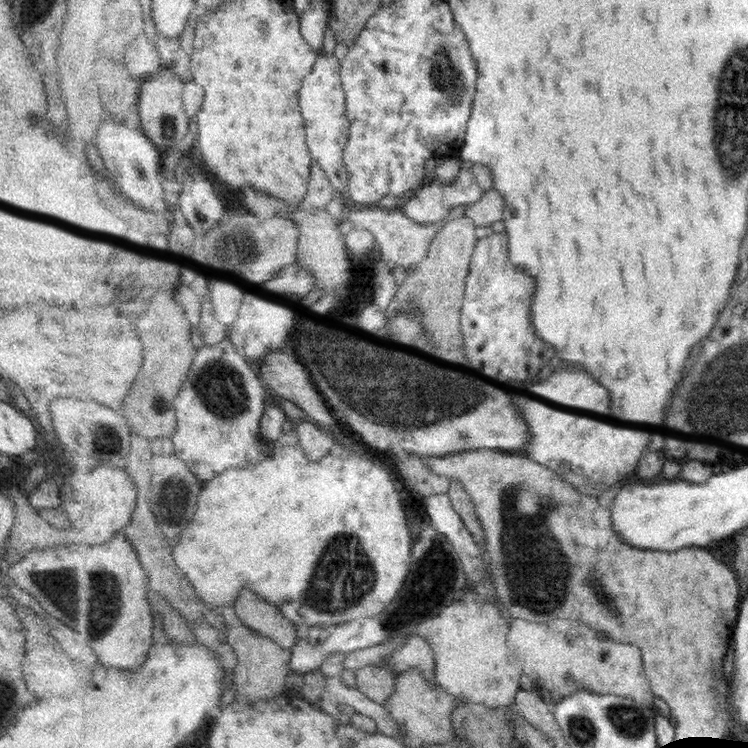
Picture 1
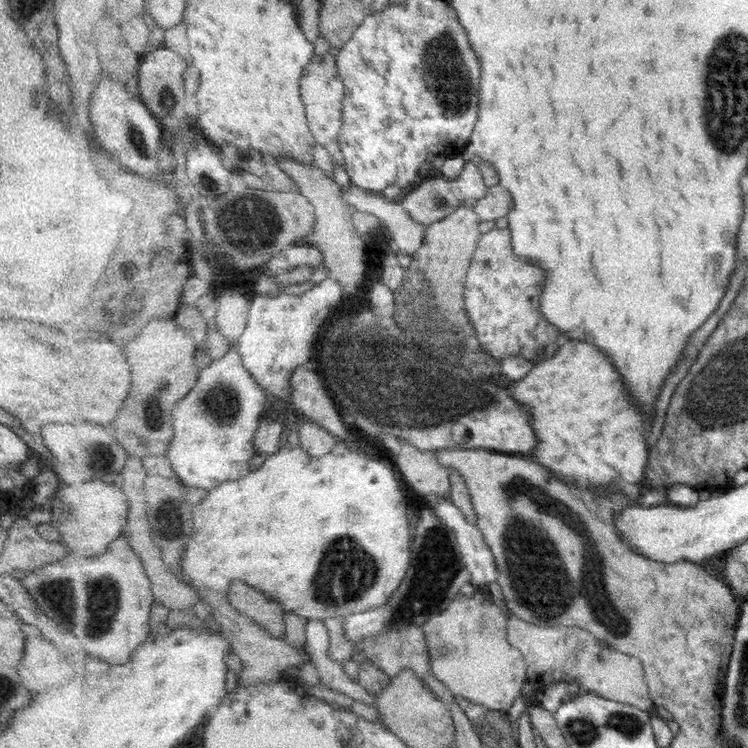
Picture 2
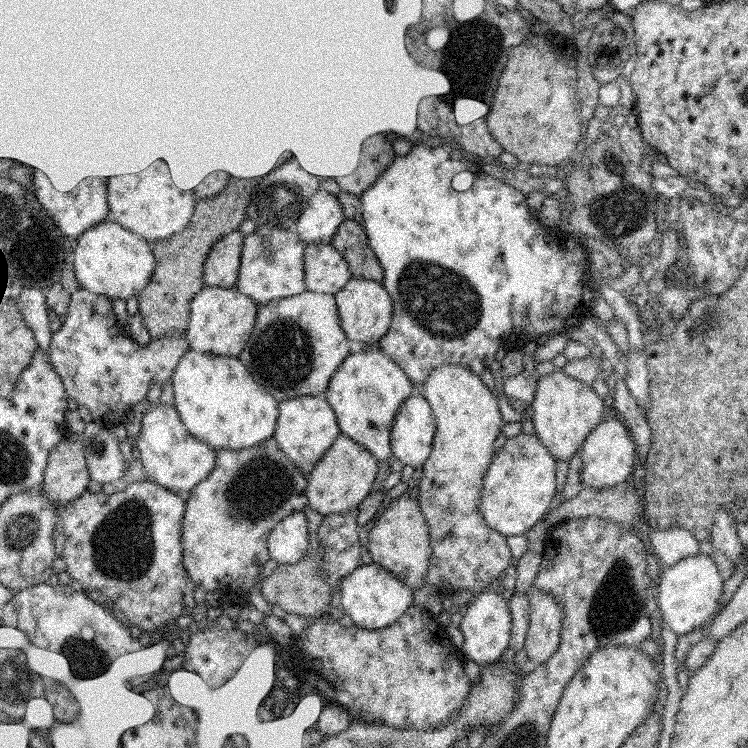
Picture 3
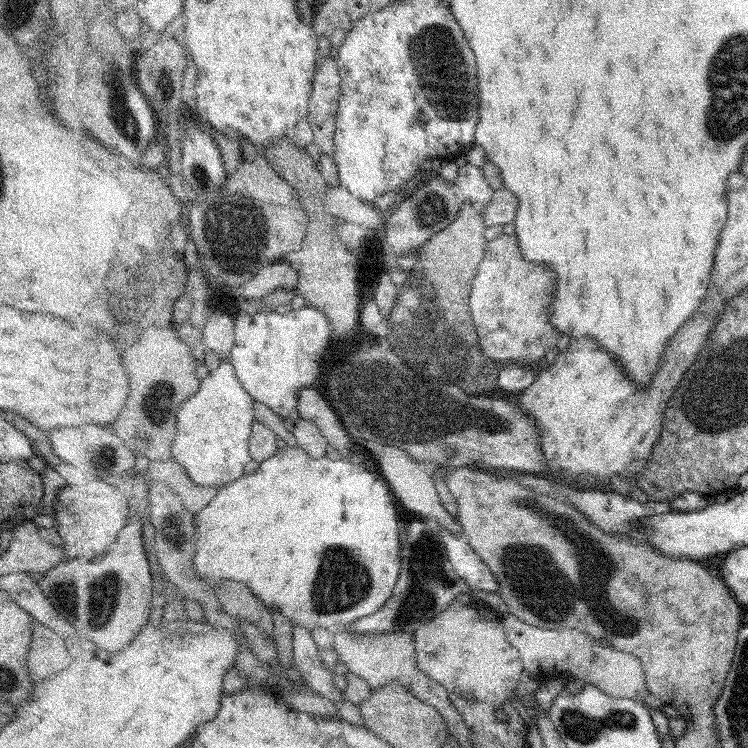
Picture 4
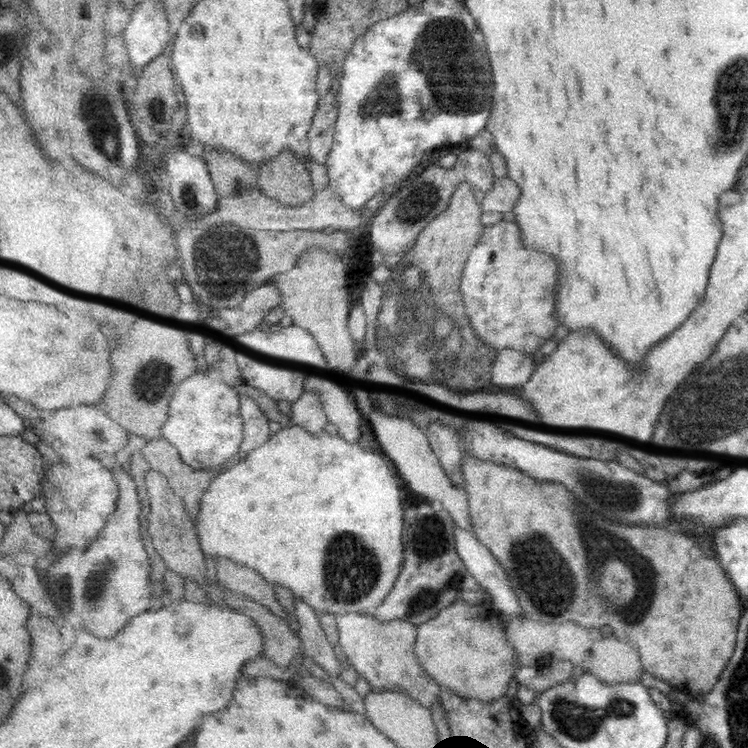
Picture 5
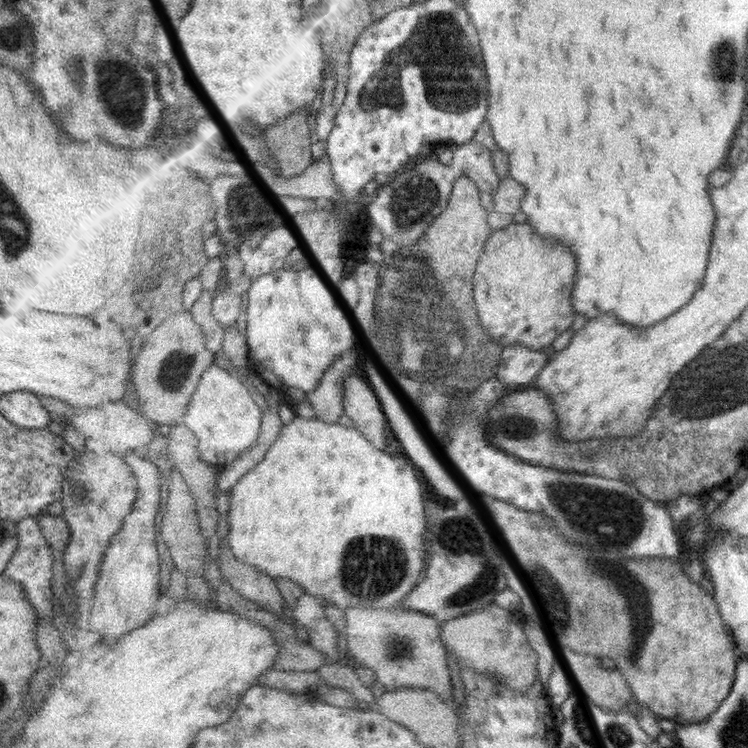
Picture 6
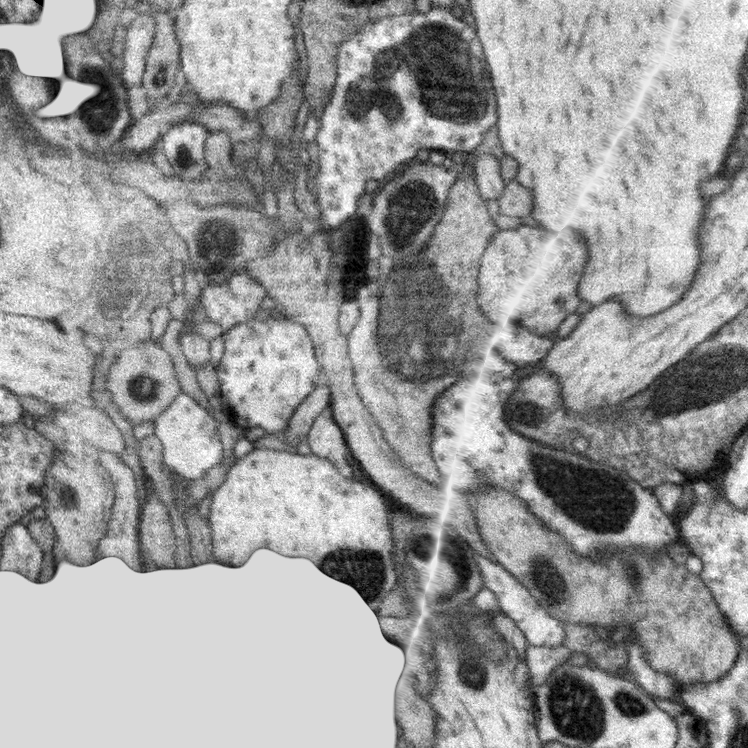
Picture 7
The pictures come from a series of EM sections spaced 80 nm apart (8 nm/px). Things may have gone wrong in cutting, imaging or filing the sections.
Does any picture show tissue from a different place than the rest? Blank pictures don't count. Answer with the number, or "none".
3

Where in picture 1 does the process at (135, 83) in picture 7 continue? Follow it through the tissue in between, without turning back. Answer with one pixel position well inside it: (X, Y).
(174, 0)

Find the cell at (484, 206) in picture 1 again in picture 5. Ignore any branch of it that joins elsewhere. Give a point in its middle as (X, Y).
(505, 196)

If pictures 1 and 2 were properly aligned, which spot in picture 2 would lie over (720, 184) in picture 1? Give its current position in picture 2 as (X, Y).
(719, 172)

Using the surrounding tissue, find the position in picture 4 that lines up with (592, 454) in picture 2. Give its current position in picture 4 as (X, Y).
(592, 465)

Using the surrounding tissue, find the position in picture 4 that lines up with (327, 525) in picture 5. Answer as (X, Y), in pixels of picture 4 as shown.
(322, 538)

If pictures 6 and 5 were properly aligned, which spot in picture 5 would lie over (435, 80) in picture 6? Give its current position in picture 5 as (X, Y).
(438, 86)

